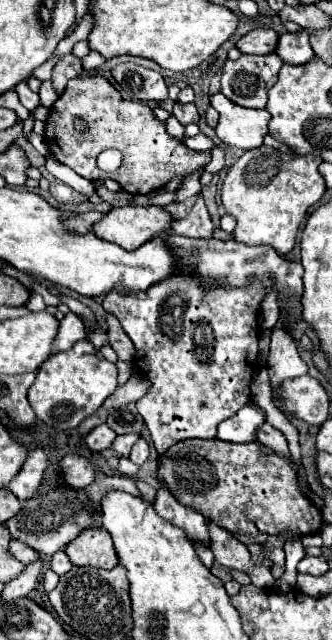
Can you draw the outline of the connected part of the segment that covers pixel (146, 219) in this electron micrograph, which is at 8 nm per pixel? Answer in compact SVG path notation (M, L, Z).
M125 206L109 210L101 222L93 224L93 232L125 250L135 250L153 236L169 232L173 222L175 218L161 206Z

